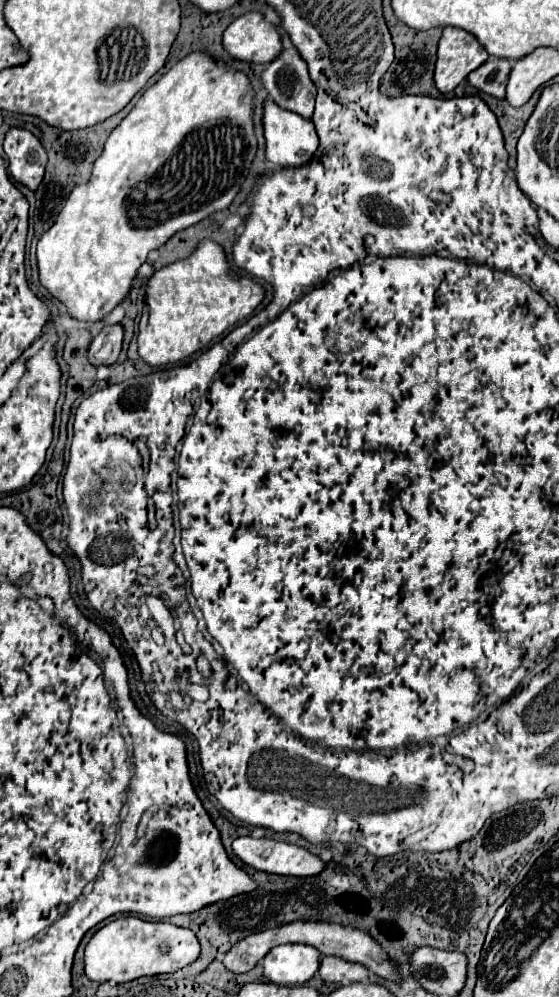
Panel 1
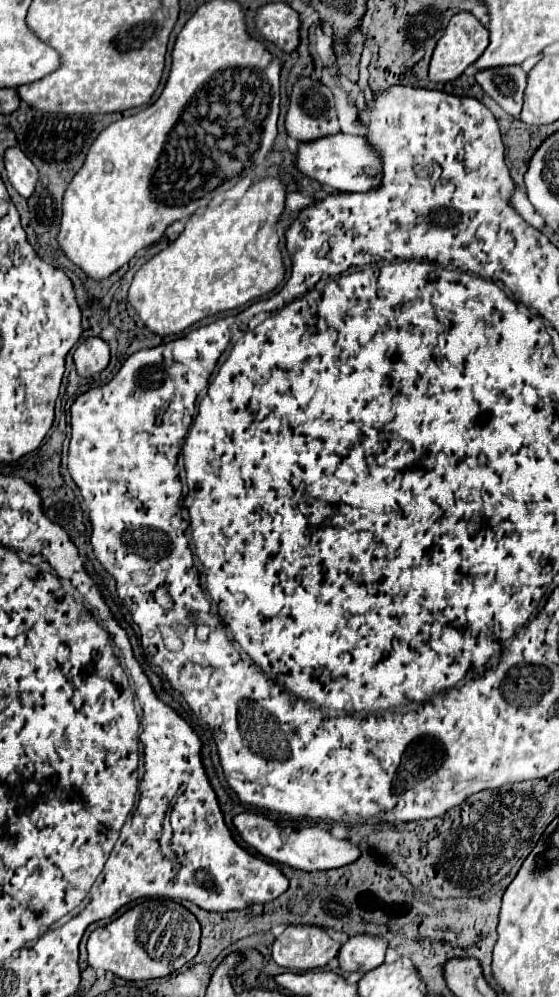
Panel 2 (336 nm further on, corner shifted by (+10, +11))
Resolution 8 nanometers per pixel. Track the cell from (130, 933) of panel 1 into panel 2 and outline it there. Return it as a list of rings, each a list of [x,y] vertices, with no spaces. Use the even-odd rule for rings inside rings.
[[[146,900],[112,920],[108,926],[96,928],[86,944],[88,964],[92,968],[110,970],[124,980],[148,980],[168,976],[188,964],[200,942],[200,924],[190,910],[172,900]]]

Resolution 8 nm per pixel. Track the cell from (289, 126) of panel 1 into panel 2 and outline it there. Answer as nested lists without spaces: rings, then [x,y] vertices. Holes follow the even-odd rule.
[[[344,132],[322,136],[310,142],[300,142],[296,148],[296,168],[304,176],[344,192],[368,192],[370,186],[380,184],[380,176],[382,176],[380,160],[376,152],[370,148],[370,144],[366,144],[366,140],[360,136],[352,136]]]

